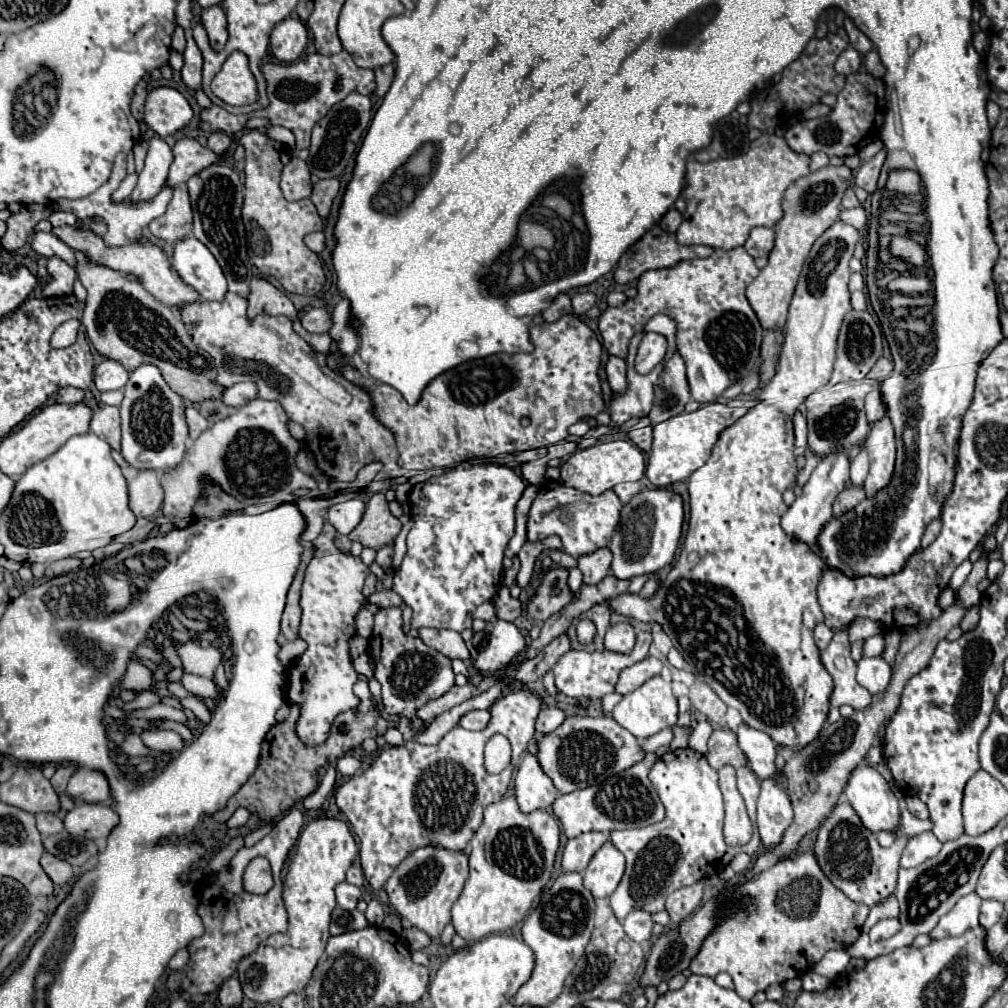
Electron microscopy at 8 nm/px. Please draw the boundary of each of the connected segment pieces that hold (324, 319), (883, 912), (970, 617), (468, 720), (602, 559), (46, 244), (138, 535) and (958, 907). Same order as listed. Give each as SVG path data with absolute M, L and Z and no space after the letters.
M325 306L311 308L301 316L301 324L307 332L327 332L331 328L331 312Z
M891 896L891 898L887 898L887 902L871 908L871 914L865 920L865 924L863 924L863 932L869 932L871 926L875 922L879 922L881 918L891 918L891 916L897 916L897 914L899 914L899 904L897 904L897 898Z
M973 606L967 614L965 614L965 618L961 620L961 628L967 632L967 630L973 630L975 626L977 626L977 622L979 622L979 608L977 606Z
M471 710L459 720L459 726L467 730L483 730L487 722L489 722L489 710Z
M607 546L599 548L591 554L583 554L579 558L579 570L583 572L585 584L601 582L611 572L611 558L613 558L613 554Z
M37 232L33 234L33 250L43 254L43 256L57 256L61 260L65 260L69 266L77 266L77 256L75 256L75 250L71 250L65 242L61 242L59 238L55 238L53 234L49 232Z
M139 518L139 520L137 520L137 524L135 524L135 526L133 526L129 532L125 532L125 534L117 536L113 542L121 542L121 544L133 544L133 542L145 540L145 538L151 534L151 530L153 530L155 526L157 526L157 524L155 524L153 520Z
M971 892L967 896L963 896L941 920L939 924L933 928L931 938L945 938L945 936L959 936L963 934L967 928L977 926L979 924L979 906L981 906L981 898Z

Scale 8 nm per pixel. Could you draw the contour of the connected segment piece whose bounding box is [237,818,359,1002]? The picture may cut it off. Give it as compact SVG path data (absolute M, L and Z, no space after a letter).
M317 818L317 820L311 820L303 828L303 832L297 840L295 856L293 856L289 870L287 870L287 876L285 876L285 890L283 890L285 910L289 914L289 930L287 930L287 934L271 934L265 942L259 944L259 948L255 952L247 954L239 962L239 974L237 976L241 982L243 994L249 1000L253 1000L253 1002L277 1002L277 1000L283 1000L291 992L301 994L305 990L305 986L309 984L309 980L313 976L317 960L323 954L325 944L331 936L329 934L329 920L331 920L331 912L335 908L335 892L333 890L339 882L345 880L345 872L357 854L359 854L359 848L355 844L355 838L343 820Z

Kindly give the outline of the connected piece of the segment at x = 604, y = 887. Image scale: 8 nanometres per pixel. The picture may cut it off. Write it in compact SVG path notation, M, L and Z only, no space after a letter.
M607 842L591 858L591 862L585 870L583 882L585 882L585 888L595 898L607 898L619 886L623 872L625 872L623 854L619 850L615 850L615 846L611 842Z

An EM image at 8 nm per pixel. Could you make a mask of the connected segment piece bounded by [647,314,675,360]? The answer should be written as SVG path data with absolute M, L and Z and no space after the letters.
M657 314L655 318L649 320L647 330L665 336L665 340L667 340L667 356L665 356L665 360L669 360L673 350L675 350L675 322L665 314Z

